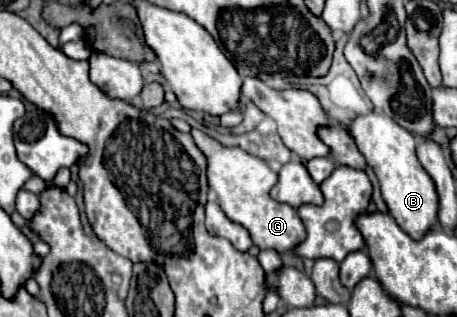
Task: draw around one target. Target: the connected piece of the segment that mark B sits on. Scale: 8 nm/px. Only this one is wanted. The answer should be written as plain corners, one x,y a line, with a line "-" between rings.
375,110
369,114
359,114
355,120
351,120
347,126
347,132
355,140
367,164
373,168
381,186
383,200
389,208
389,214
395,218
395,222
399,222
399,226
411,238
419,240
437,222
439,198
429,174
423,170
423,166
417,160
415,136
409,134
391,118
387,118
385,114

